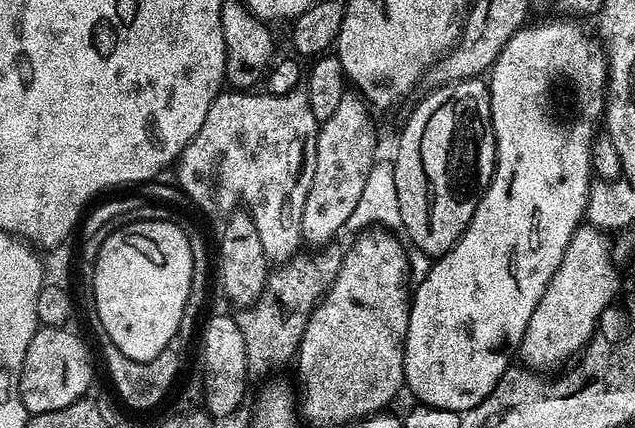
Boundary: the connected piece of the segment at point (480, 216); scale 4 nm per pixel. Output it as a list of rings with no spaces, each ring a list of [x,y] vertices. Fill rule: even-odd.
[[[552,16],[549,22],[531,22],[521,26],[514,32],[514,36],[510,36],[510,40],[506,40],[486,78],[490,100],[488,120],[492,127],[492,139],[496,141],[496,167],[492,178],[484,187],[484,192],[474,208],[474,216],[462,232],[460,239],[429,265],[426,276],[421,282],[415,283],[410,294],[408,331],[404,337],[404,386],[416,397],[417,403],[426,406],[463,412],[474,408],[482,400],[486,400],[486,396],[490,396],[500,377],[510,369],[511,362],[508,361],[519,351],[526,324],[530,322],[530,316],[534,314],[534,308],[538,306],[538,300],[542,298],[542,292],[546,292],[558,264],[562,264],[562,256],[570,244],[572,233],[585,221],[588,191],[594,183],[591,156],[594,139],[592,137],[596,134],[596,125],[598,127],[601,125],[604,116],[608,88],[608,56],[604,53],[603,45],[593,35],[592,39],[576,23],[579,21],[571,17]]]

